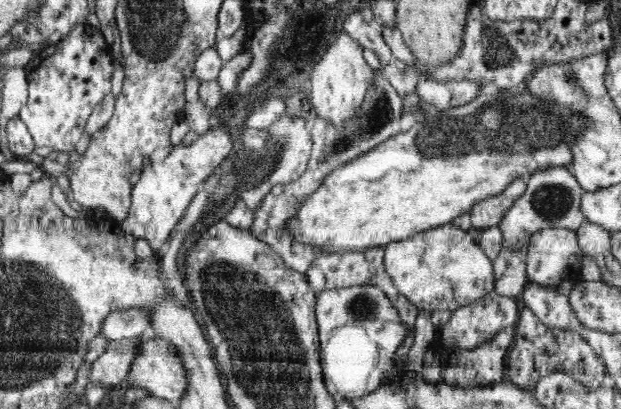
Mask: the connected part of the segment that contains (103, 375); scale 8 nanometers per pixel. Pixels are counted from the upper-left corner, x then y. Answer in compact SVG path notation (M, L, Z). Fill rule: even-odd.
M142 338L109 341L105 352L92 362L89 381L98 381L111 388L121 380L126 380L130 362L136 355L136 344Z

